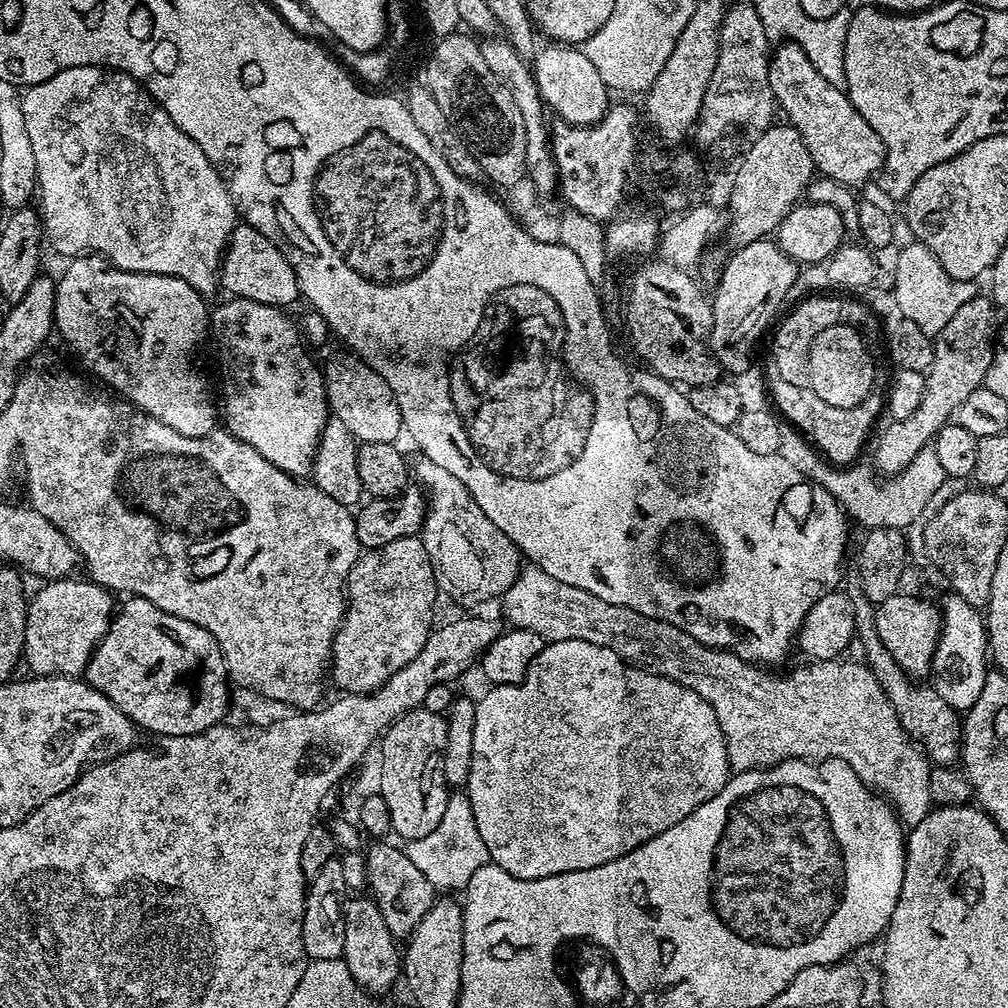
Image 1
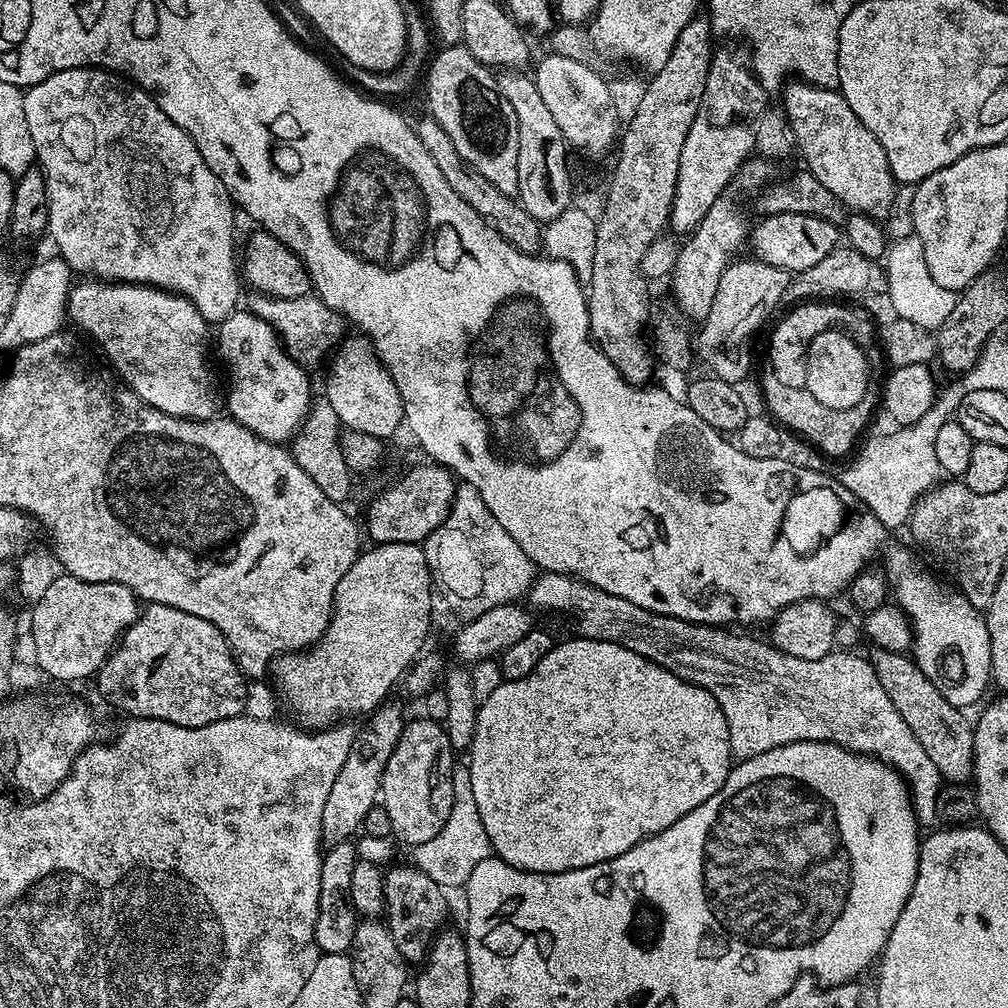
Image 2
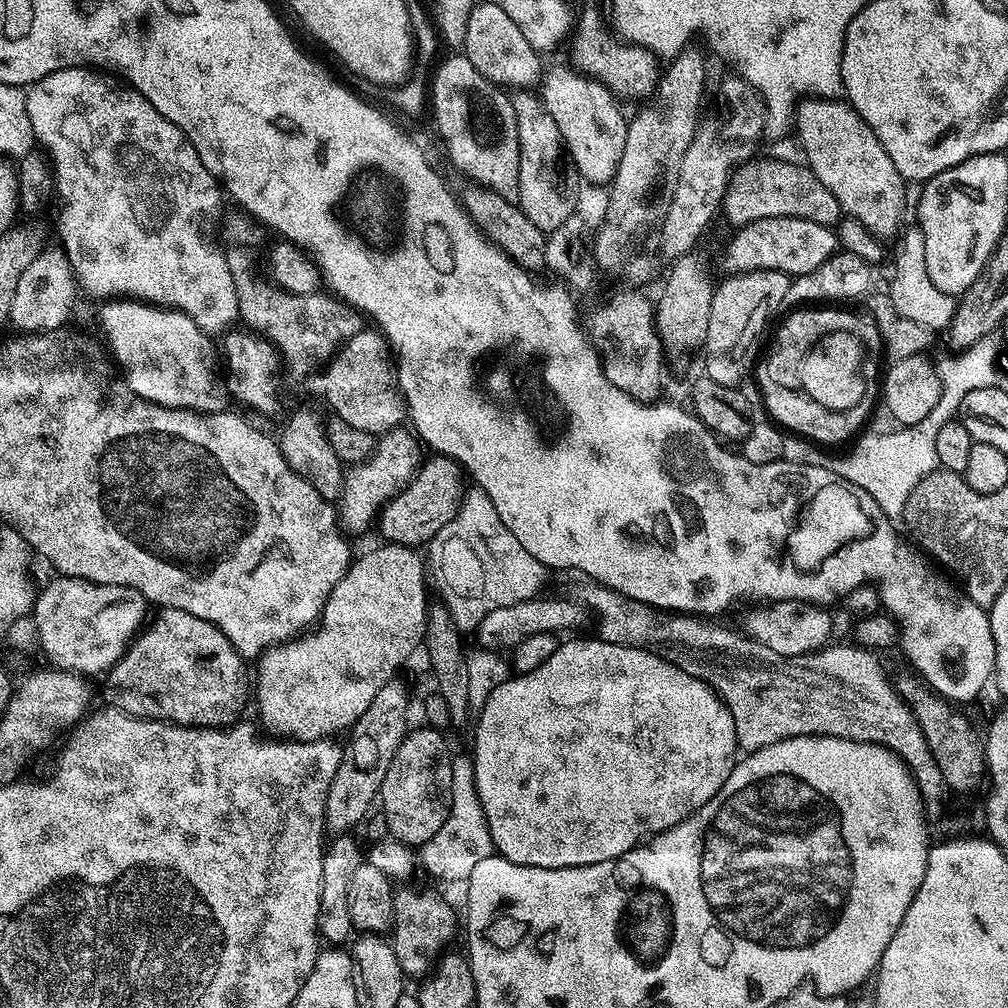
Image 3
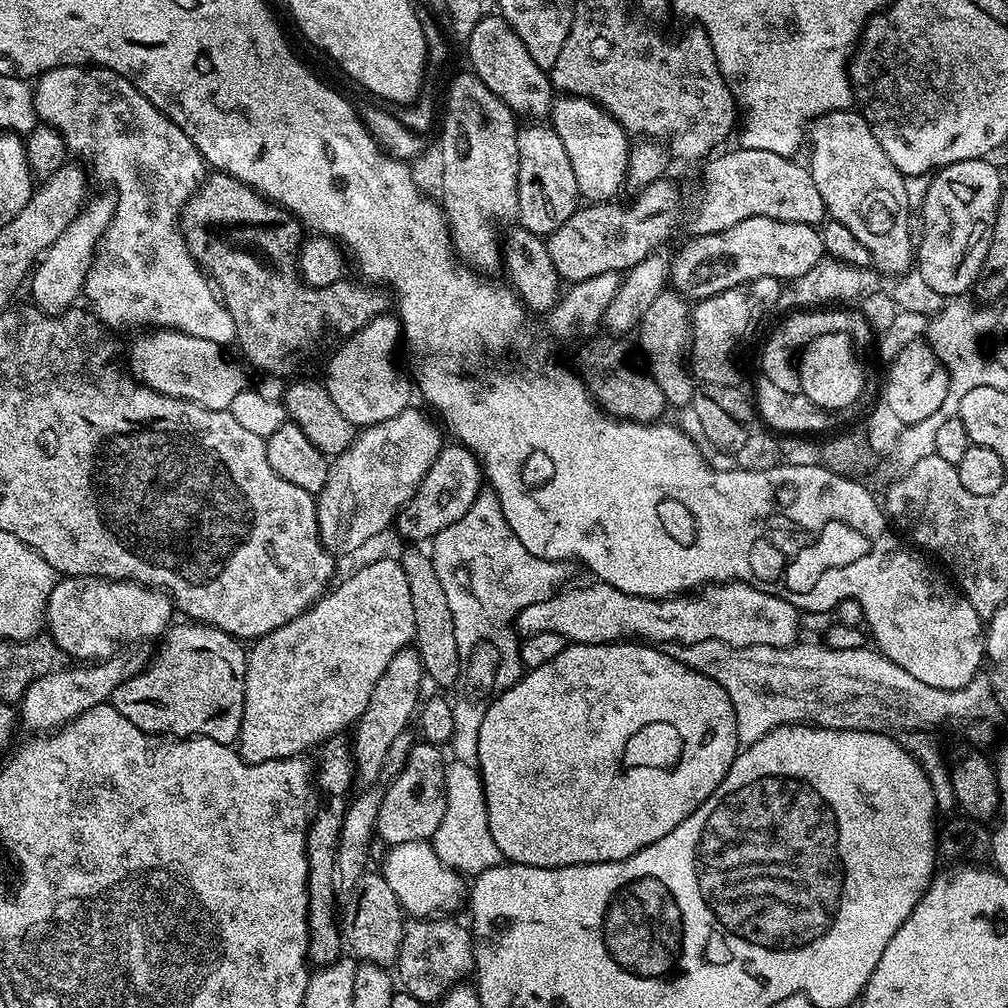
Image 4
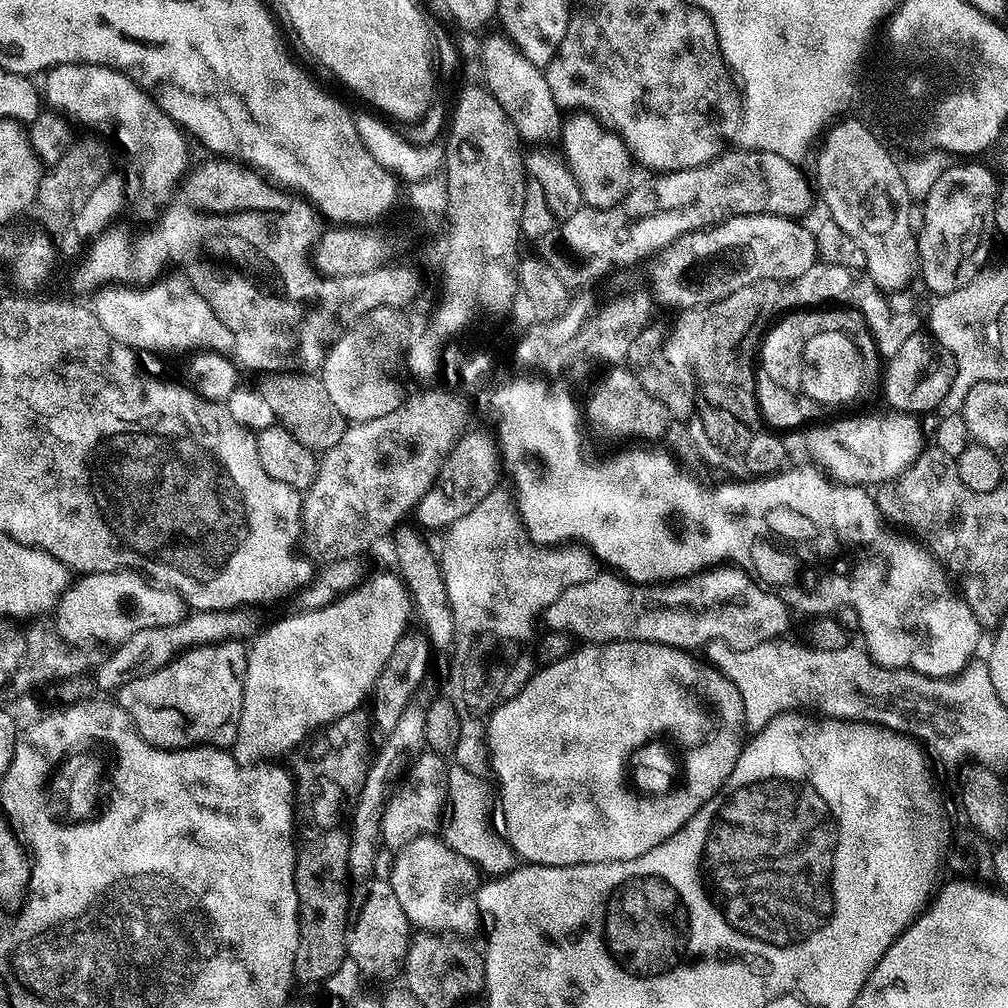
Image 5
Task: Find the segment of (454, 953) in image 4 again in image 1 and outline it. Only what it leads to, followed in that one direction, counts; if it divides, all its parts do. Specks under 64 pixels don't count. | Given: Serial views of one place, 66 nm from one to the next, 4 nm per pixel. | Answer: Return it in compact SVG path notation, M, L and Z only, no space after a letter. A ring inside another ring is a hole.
M372 842L367 845L364 861L368 871L368 884L372 892L371 899L375 900L378 910L382 910L382 919L390 934L397 938L407 938L412 931L426 918L426 912L438 898L438 889L418 870L403 847L395 848L388 842Z

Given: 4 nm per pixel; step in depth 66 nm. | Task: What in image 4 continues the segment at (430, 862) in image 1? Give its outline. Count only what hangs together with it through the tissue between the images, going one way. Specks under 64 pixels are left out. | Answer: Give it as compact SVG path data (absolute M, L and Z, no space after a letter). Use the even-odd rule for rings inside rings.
M451 759L444 769L447 810L432 839L435 852L445 865L464 874L479 874L503 861L503 854L490 833L484 783L475 765Z

